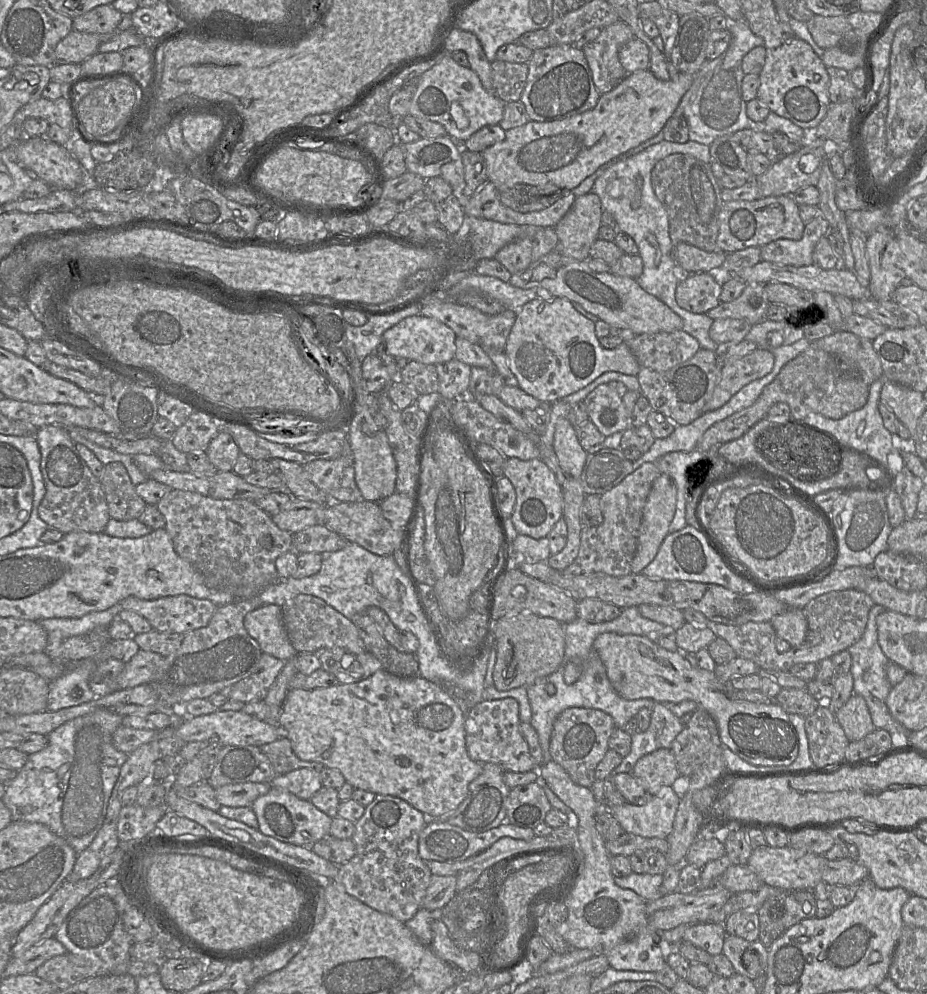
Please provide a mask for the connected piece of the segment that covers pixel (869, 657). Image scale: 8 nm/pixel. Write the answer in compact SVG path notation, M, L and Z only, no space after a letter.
M877 604L870 609L866 628L862 637L847 649L852 658L850 672L853 677L854 694L862 696L866 701L872 722L876 729L884 729L890 734L905 733L908 735L909 740L909 733L911 732L892 717L886 705L886 699L892 689L886 675L886 668L890 660L883 653L878 643L876 626L877 616L885 610L885 607Z

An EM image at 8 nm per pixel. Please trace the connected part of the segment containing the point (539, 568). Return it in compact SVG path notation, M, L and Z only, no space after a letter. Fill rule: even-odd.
M652 462L644 463L633 473L627 475L618 485L600 496L603 522L598 526L583 526L579 553L571 565L558 571L547 562L521 563L517 568L534 578L549 583L549 578L556 573L587 575L602 572L611 576L625 576L631 573L631 563L638 547L639 530L643 511L653 482L661 474Z

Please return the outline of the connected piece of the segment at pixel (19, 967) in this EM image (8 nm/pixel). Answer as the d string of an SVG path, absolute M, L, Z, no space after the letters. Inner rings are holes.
M55 938L45 939L27 949L20 957L12 957L3 972L3 978L35 973L47 960L67 953L65 946Z

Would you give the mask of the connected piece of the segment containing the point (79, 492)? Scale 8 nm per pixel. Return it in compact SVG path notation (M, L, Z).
M46 425L39 428L34 436L41 453L40 468L46 489L38 507L39 517L64 534L74 531L104 532L110 519L105 493L100 480L77 452L68 430L62 426Z

